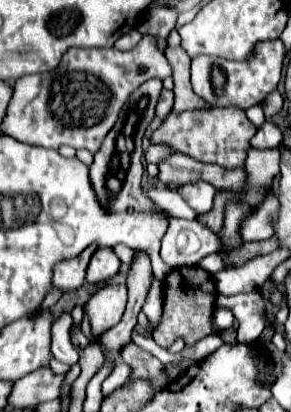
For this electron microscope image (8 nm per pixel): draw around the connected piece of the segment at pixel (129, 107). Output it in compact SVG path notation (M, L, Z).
M151 78L143 82L125 102L119 120L111 128L111 132L105 136L99 152L95 154L95 162L89 168L91 182L95 186L95 194L99 194L99 202L107 206L107 210L153 210L153 202L141 194L141 176L143 176L143 132L149 126L149 122L155 116L155 106L159 100L159 94L163 90L161 78Z

